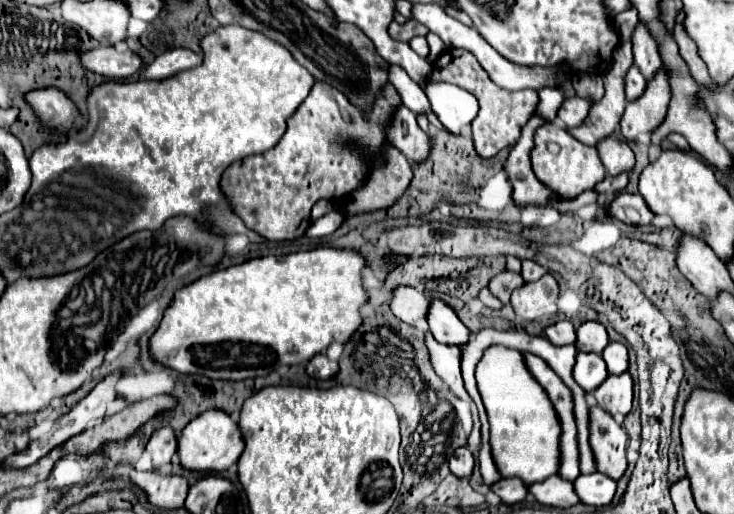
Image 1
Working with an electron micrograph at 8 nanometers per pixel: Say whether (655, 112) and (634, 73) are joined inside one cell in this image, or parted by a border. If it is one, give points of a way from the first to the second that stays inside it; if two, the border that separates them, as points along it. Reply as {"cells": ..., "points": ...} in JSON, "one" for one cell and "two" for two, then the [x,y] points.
{"cells":"two","points":[[628,102],[636,101],[639,97],[641,97],[641,95],[645,92],[645,89],[647,88],[648,80]]}

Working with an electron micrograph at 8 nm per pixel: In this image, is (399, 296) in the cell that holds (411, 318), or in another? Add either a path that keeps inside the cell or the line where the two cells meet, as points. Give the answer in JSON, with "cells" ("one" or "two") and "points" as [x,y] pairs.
{"cells":"one","points":[[405,307]]}

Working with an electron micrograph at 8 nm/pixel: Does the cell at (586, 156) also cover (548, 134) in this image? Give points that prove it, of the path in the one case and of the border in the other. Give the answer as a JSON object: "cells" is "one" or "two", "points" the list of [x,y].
{"cells":"one","points":[[571,143]]}

